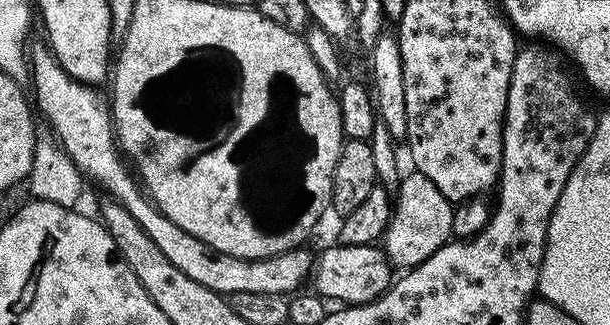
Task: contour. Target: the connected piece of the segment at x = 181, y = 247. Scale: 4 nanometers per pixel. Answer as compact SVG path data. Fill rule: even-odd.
M48 45L33 46L28 51L28 60L32 67L31 89L33 88L32 97L35 99L36 109L40 117L42 114L49 121L50 128L57 133L55 138L60 147L86 179L94 178L109 193L106 195L112 201L127 208L127 212L131 212L131 216L139 220L139 228L143 228L143 232L147 232L147 236L155 240L159 252L163 252L163 256L167 256L167 260L171 260L171 264L175 264L179 272L185 273L190 280L195 280L195 284L203 284L203 288L211 288L211 292L222 296L237 292L289 296L300 291L304 282L306 285L310 281L315 258L305 248L288 250L274 258L236 258L203 244L203 240L191 236L191 232L183 232L179 224L172 222L165 213L157 209L142 190L138 179L131 173L115 137L110 103L101 99L100 89L72 78L62 68L57 55Z

